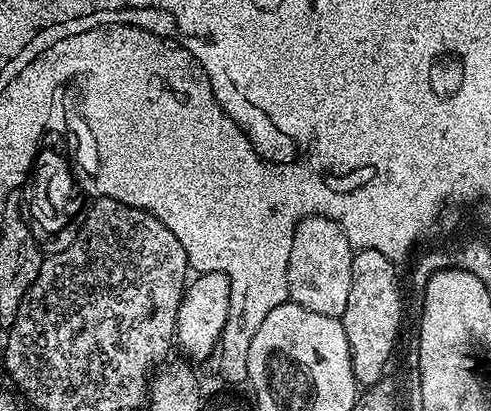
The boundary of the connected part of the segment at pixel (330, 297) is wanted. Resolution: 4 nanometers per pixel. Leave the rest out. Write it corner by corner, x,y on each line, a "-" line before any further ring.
315,215
312,221
300,220
292,237
292,253
288,253
290,299
304,305
304,309
312,309
312,313
324,313
324,317
333,319
341,317
344,305
348,305
348,289
352,289
352,261
355,254
355,248
350,246
344,229
336,221
319,215

